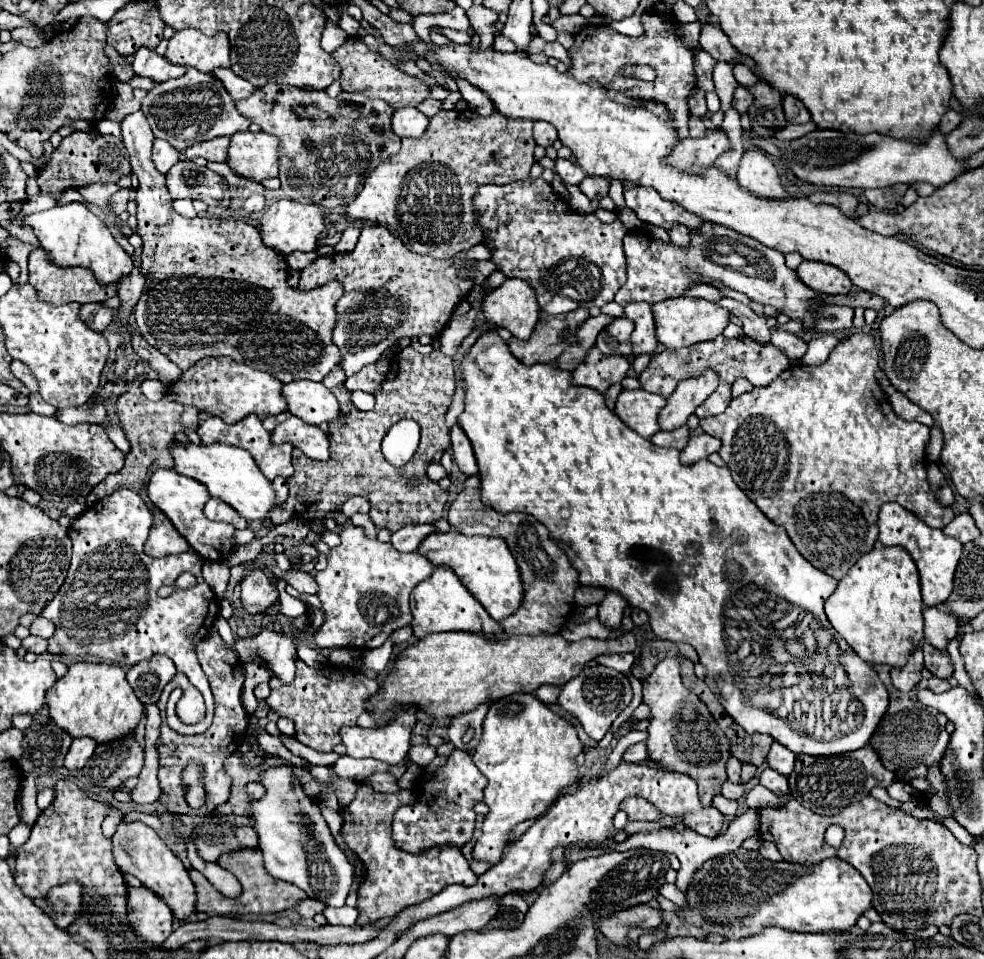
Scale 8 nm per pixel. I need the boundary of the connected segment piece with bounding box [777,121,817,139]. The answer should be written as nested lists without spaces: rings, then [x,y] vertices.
[[[809,121],[807,125],[787,125],[783,131],[777,133],[777,137],[779,139],[799,139],[799,137],[803,137],[815,129],[817,129],[817,125],[813,121]]]

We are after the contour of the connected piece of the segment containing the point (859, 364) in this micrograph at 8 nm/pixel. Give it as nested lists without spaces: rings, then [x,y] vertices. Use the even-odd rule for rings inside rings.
[[[853,333],[847,341],[839,343],[833,349],[833,353],[829,355],[829,359],[823,365],[817,365],[817,367],[809,367],[809,365],[803,365],[803,363],[791,365],[775,381],[771,381],[771,385],[767,385],[767,387],[753,387],[751,391],[735,397],[729,403],[729,407],[725,409],[725,413],[709,417],[709,419],[701,419],[701,429],[705,433],[715,435],[715,437],[719,437],[723,441],[723,447],[721,447],[719,455],[723,457],[723,461],[725,461],[727,469],[731,471],[735,483],[745,491],[745,495],[761,509],[761,513],[769,521],[773,521],[775,525],[783,525],[785,527],[785,531],[787,531],[789,539],[793,541],[793,545],[797,547],[797,551],[813,567],[825,571],[827,575],[831,575],[835,579],[841,579],[847,573],[847,569],[863,553],[867,553],[867,551],[871,551],[875,547],[875,541],[877,541],[877,513],[879,513],[879,507],[883,503],[897,501],[905,509],[909,509],[915,515],[919,515],[927,525],[937,527],[937,529],[943,529],[955,517],[951,507],[947,509],[947,517],[945,517],[945,507],[939,505],[937,497],[933,497],[931,485],[927,481],[927,453],[925,453],[925,447],[927,447],[927,441],[929,441],[929,427],[925,427],[921,423],[915,423],[915,421],[905,421],[899,415],[895,415],[887,395],[883,393],[883,389],[879,387],[879,383],[875,379],[877,371],[879,371],[879,355],[877,355],[877,347],[873,343],[873,337],[865,335],[865,333]]]

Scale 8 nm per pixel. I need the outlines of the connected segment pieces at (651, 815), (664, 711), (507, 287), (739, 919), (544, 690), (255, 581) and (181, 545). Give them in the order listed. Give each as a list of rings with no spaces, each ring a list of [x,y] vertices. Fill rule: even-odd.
[[[629,797],[621,803],[621,809],[629,815],[629,821],[659,821],[665,827],[679,823],[679,819],[661,815],[654,805],[641,797]]]
[[[667,657],[663,659],[655,671],[643,681],[643,703],[651,707],[651,717],[649,717],[649,737],[647,737],[647,749],[653,761],[657,761],[663,769],[685,773],[699,783],[699,797],[703,805],[711,805],[711,797],[719,793],[721,783],[727,779],[725,775],[725,761],[729,759],[729,739],[725,733],[719,729],[707,707],[699,701],[695,693],[691,693],[683,681],[681,681],[681,657]]]
[[[507,279],[501,287],[487,293],[487,297],[483,299],[483,313],[485,313],[487,321],[491,321],[493,325],[509,329],[517,339],[527,339],[527,337],[531,337],[531,333],[539,321],[541,309],[539,309],[535,291],[523,279]]]
[[[739,847],[735,853],[727,853],[703,863],[699,873],[691,883],[687,893],[689,909],[679,917],[673,913],[663,913],[667,923],[667,937],[697,937],[703,939],[707,933],[719,933],[727,939],[743,939],[753,933],[759,933],[767,927],[783,927],[787,931],[845,931],[857,925],[857,919],[865,909],[871,907],[873,893],[859,871],[853,865],[839,857],[829,857],[815,865],[799,865],[787,861],[767,861],[759,857],[757,851],[747,851]]]
[[[544,685],[537,689],[537,695],[541,701],[544,703],[556,703],[559,696],[559,687]]]
[[[261,569],[249,571],[241,581],[241,601],[249,613],[263,613],[277,599],[275,587]]]
[[[149,505],[149,507],[155,515],[155,525],[145,543],[145,553],[153,555],[153,557],[163,557],[163,555],[171,555],[171,553],[189,551],[191,545],[187,543],[187,539],[181,533],[177,533],[177,529],[169,523],[167,515],[161,509],[157,509],[155,505]]]

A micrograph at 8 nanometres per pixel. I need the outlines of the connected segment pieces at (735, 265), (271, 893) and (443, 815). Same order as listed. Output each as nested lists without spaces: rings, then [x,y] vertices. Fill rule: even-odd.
[[[703,223],[699,229],[691,231],[689,247],[679,247],[661,239],[649,239],[639,233],[627,233],[623,247],[627,257],[627,281],[615,295],[619,305],[627,305],[631,301],[645,301],[655,305],[669,297],[683,295],[693,285],[699,285],[699,279],[715,279],[729,289],[753,297],[757,303],[773,305],[781,313],[785,311],[785,315],[791,319],[803,321],[805,329],[811,329],[811,289],[803,285],[795,271],[785,265],[783,253],[759,245],[759,241],[751,237],[743,237],[727,227]],[[693,277],[699,279],[695,281]]]
[[[237,849],[237,851],[229,851],[229,853],[223,853],[217,861],[223,869],[231,871],[243,891],[239,897],[231,899],[231,897],[223,897],[209,881],[205,875],[201,875],[197,869],[191,869],[189,871],[189,877],[195,885],[195,891],[197,891],[197,903],[195,903],[195,909],[197,911],[203,911],[207,915],[223,915],[223,917],[239,917],[239,915],[247,915],[247,913],[279,913],[279,911],[285,911],[289,909],[293,903],[301,901],[301,899],[307,899],[307,893],[303,893],[303,889],[291,885],[291,883],[285,883],[285,881],[279,881],[279,879],[273,879],[271,875],[265,873],[263,869],[263,857],[259,853],[259,849]]]
[[[455,749],[443,767],[439,767],[435,773],[425,773],[415,781],[413,793],[417,803],[401,807],[393,819],[395,845],[409,853],[419,853],[441,843],[453,843],[457,847],[465,845],[475,829],[477,815],[473,805],[483,799],[485,785],[487,779],[479,773],[469,753]]]

